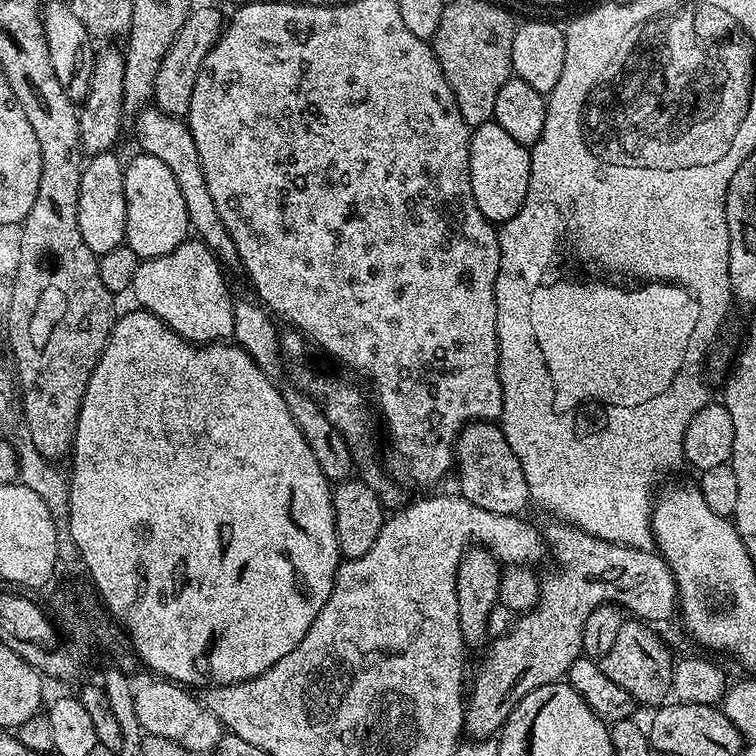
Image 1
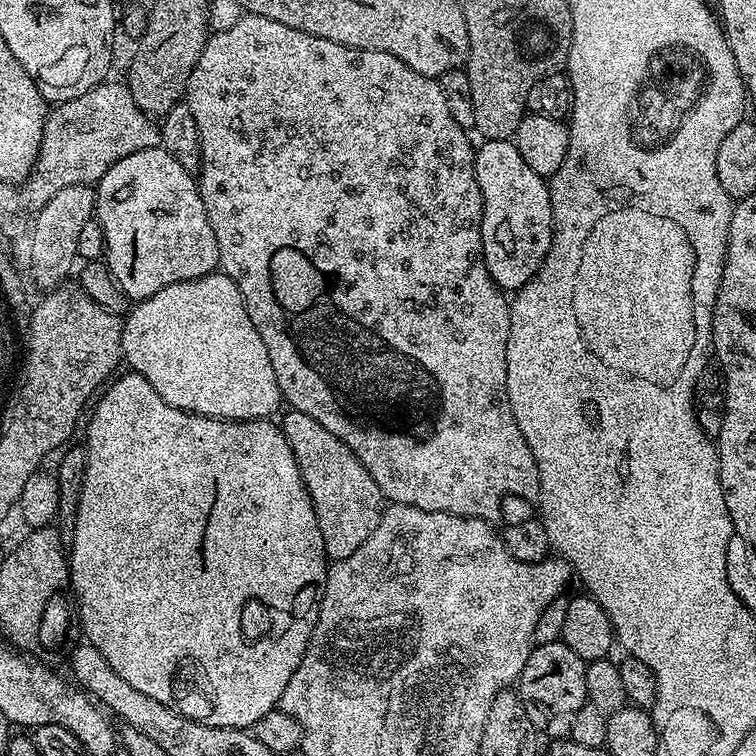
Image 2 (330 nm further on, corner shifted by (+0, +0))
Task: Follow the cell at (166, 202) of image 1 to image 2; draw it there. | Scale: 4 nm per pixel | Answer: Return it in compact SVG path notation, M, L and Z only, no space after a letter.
M157 146L126 154L126 158L114 162L114 166L106 170L95 189L94 219L104 231L106 263L129 301L145 300L150 294L158 294L162 286L202 278L217 271L220 263L218 238L214 238L214 230L210 230L210 218L206 218L206 206L200 197L197 177L170 158L165 148Z

